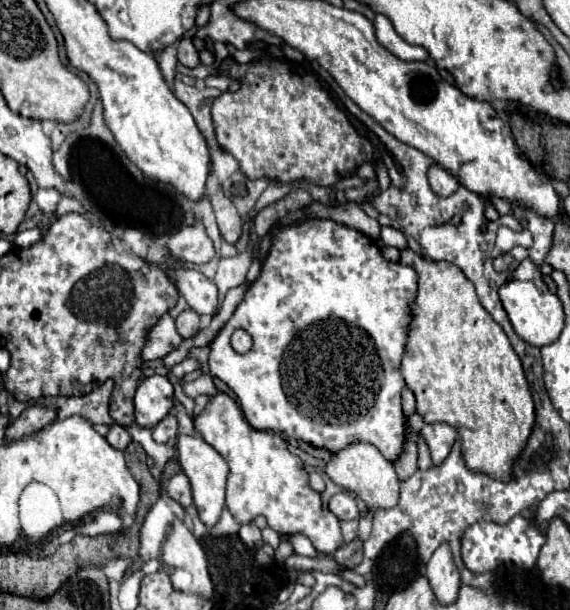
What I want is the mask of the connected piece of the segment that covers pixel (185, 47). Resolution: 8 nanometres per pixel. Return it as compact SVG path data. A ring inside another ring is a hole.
M183 38L177 46L177 60L183 64L183 66L197 66L199 64L199 52L195 50L193 46L193 40L191 38Z

